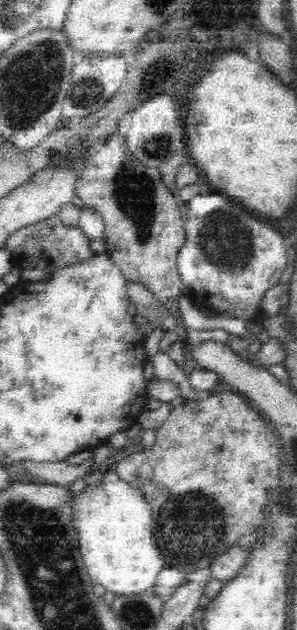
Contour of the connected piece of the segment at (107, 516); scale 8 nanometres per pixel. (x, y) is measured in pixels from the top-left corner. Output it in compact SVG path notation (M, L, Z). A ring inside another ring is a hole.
M108 471L100 485L86 487L80 495L72 493L72 525L76 529L78 549L80 549L82 561L88 569L92 583L100 583L102 591L112 591L116 597L154 593L156 579L160 571L166 567L166 563L156 545L154 515L152 515L152 507L146 501L142 489L130 487L128 483L118 479L118 473Z

